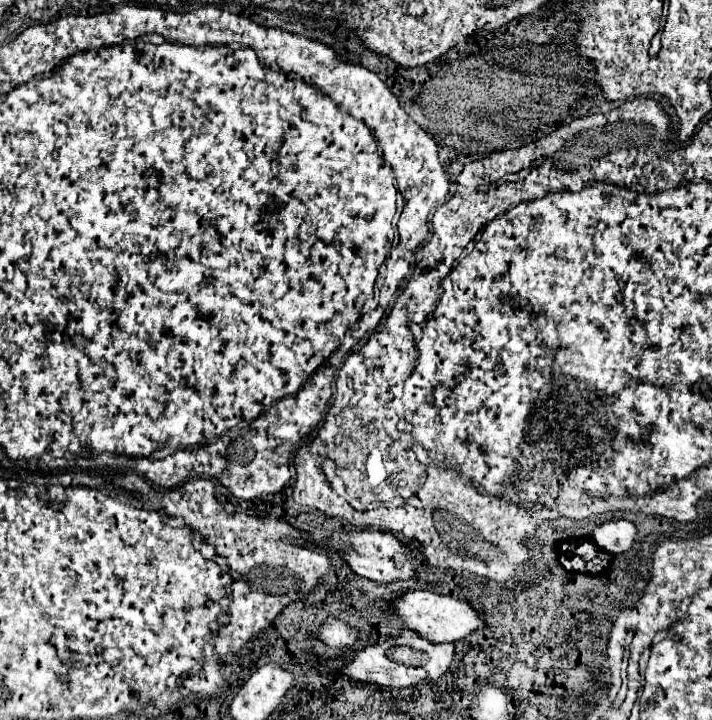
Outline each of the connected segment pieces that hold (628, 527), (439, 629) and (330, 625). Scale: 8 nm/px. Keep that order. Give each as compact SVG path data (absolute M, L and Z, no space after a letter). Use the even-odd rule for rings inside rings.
M608 521L594 529L592 539L604 551L618 555L618 553L628 551L634 545L636 533L638 529L632 521Z
M408 591L404 597L396 599L392 609L408 625L408 629L418 631L420 635L424 635L426 639L432 639L436 643L460 641L460 639L466 639L470 633L488 627L486 621L482 619L482 615L478 615L478 611L474 607L470 607L468 603L454 599L454 597L438 595L432 591Z
M333 617L327 618L322 627L316 631L316 639L320 639L324 645L354 645L358 635L360 633L356 627L346 625Z

